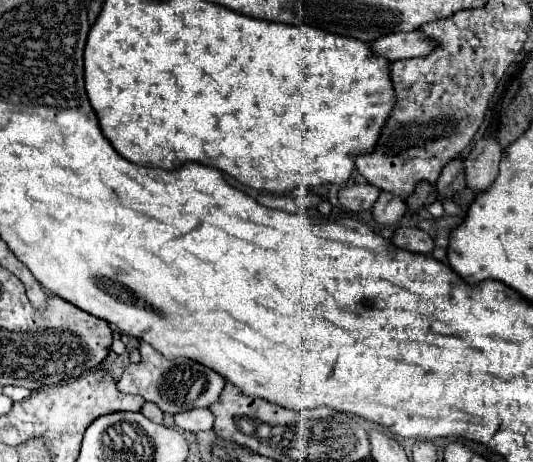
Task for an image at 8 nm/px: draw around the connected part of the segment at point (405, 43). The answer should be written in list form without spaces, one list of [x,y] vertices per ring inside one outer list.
[[[422,31],[390,33],[386,37],[378,37],[376,41],[372,41],[370,49],[388,61],[398,61],[430,53],[434,49],[434,41],[428,39]]]

